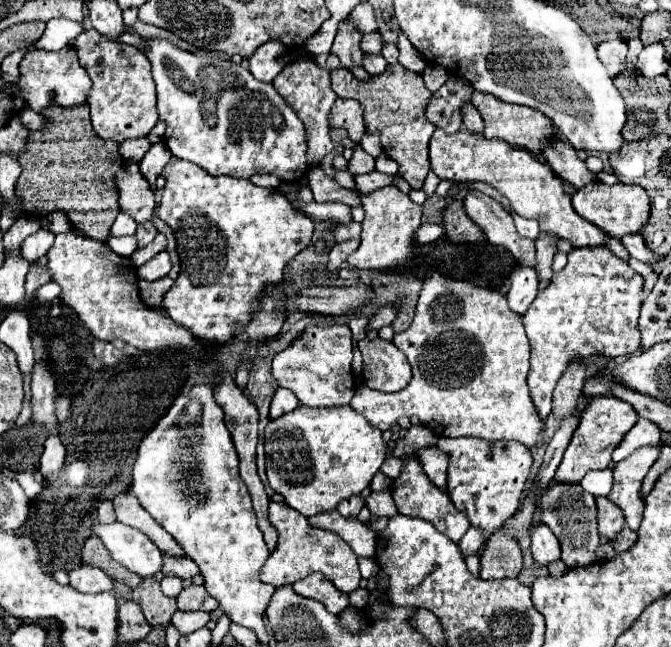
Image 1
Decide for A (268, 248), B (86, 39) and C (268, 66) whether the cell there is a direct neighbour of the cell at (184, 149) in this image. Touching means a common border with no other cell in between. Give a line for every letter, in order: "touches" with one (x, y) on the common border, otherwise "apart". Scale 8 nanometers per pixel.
A: touches (207, 171)
B: touches (154, 83)
C: touches (257, 78)

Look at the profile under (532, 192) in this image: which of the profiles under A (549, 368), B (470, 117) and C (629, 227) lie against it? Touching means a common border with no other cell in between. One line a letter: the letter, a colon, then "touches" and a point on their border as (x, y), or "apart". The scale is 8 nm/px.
A: touches (589, 247)
B: touches (472, 132)
C: touches (586, 218)

